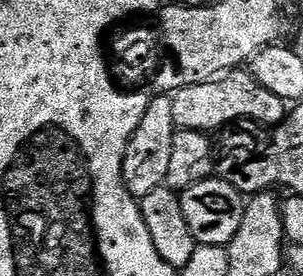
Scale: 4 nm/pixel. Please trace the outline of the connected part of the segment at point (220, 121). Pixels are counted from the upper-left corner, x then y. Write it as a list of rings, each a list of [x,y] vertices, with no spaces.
[[[238,68],[228,74],[203,84],[185,86],[172,95],[175,108],[175,124],[183,130],[204,130],[214,132],[228,122],[237,122],[240,118],[250,118],[253,122],[262,122],[265,128],[280,126],[285,120],[287,103],[275,92],[267,92],[263,84],[253,79],[248,69]]]

